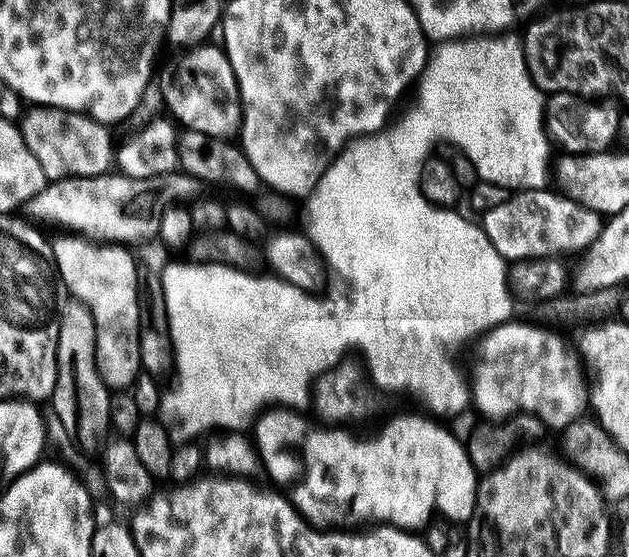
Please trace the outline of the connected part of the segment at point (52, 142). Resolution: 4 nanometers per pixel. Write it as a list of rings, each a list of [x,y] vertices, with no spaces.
[[[34,105],[21,116],[20,130],[24,145],[28,145],[40,161],[40,169],[44,169],[47,180],[104,175],[115,166],[116,142],[110,136],[111,128],[80,111]]]

